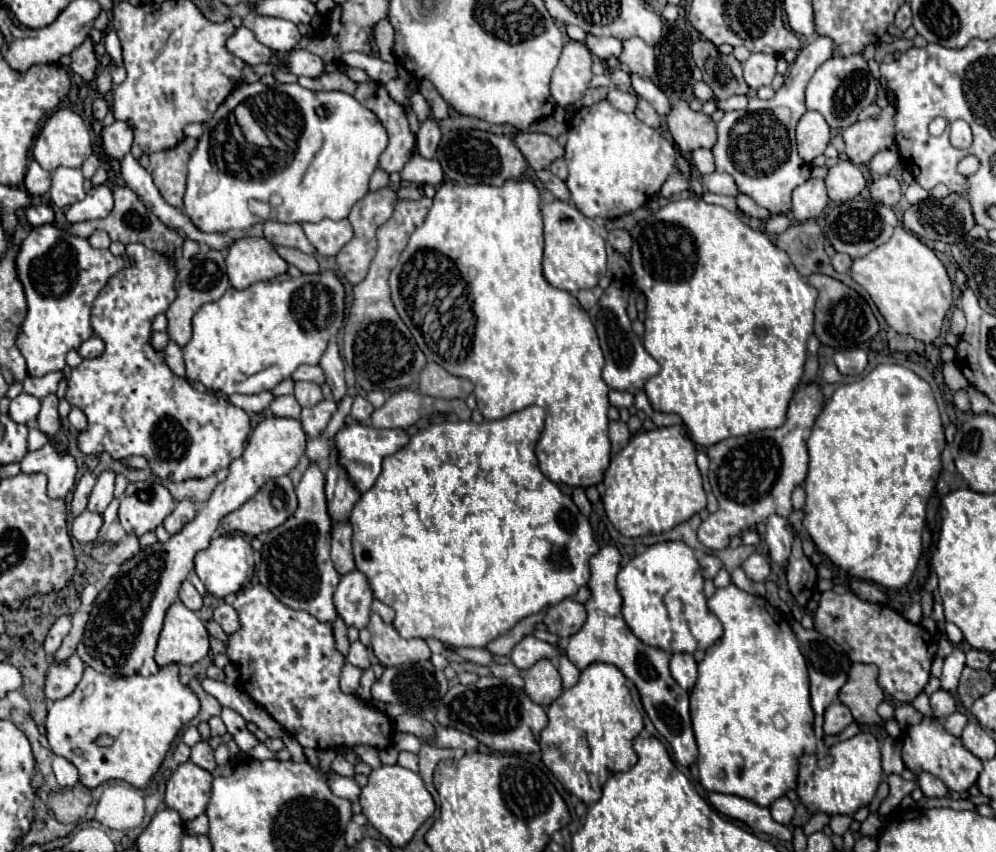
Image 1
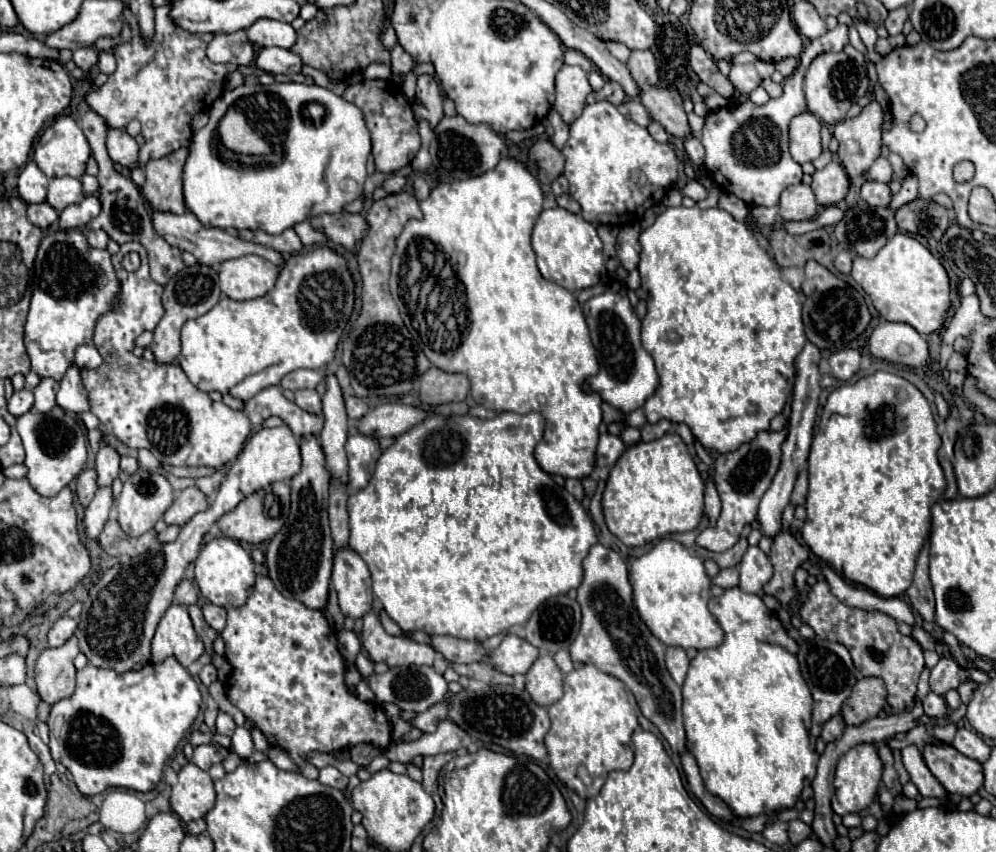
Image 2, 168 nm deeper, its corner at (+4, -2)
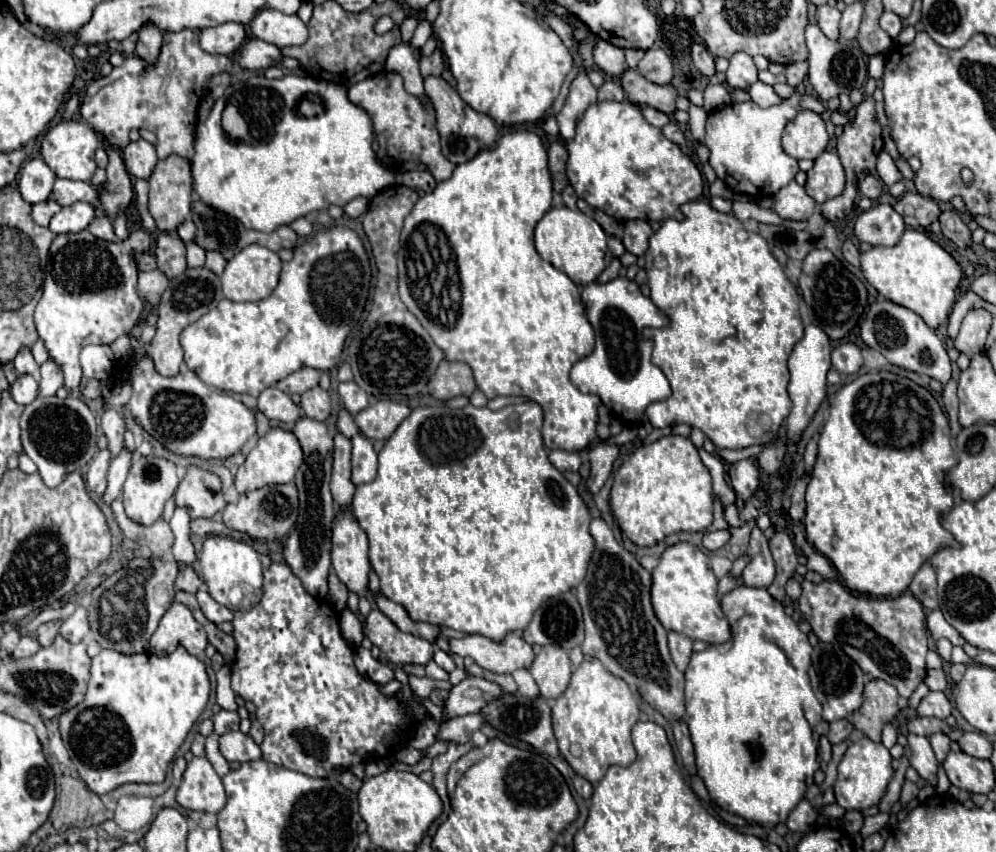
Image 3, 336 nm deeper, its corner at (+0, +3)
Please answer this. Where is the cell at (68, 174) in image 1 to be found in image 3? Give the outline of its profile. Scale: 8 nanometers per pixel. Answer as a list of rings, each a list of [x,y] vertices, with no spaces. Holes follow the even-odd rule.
[[[56,178],[54,190],[52,190],[52,198],[60,206],[70,206],[80,200],[92,202],[96,196],[98,192],[90,182],[76,182],[76,180],[64,180],[64,178]]]

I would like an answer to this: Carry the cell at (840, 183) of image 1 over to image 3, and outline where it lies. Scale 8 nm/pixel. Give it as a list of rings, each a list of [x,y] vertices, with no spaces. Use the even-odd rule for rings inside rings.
[[[824,152],[814,160],[814,168],[808,172],[806,192],[818,202],[824,204],[830,198],[842,194],[846,186],[846,176],[838,154]]]

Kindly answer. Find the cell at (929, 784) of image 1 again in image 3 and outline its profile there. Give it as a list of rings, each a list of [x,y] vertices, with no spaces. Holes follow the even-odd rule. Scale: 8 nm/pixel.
[[[908,734],[908,744],[912,750],[910,756],[910,766],[924,778],[930,786],[938,784],[938,760],[932,752],[932,746],[926,736],[918,734]]]

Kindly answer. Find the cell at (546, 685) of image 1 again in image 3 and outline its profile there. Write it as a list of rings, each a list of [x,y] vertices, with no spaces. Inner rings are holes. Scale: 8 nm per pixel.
[[[558,646],[540,648],[530,668],[530,674],[534,676],[544,698],[558,698],[568,688],[572,674],[568,652],[558,650]]]

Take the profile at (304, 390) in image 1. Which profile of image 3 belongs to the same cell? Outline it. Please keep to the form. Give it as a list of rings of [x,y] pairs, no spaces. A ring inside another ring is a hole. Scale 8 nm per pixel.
[[[320,386],[316,388],[310,388],[302,394],[302,400],[300,400],[300,406],[304,410],[304,414],[308,418],[314,418],[314,420],[320,420],[324,422],[328,416],[330,416],[330,396],[326,390],[322,390]]]

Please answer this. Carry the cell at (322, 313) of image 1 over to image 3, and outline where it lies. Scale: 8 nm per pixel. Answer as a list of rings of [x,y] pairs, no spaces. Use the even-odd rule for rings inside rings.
[[[340,226],[318,232],[314,238],[298,244],[294,248],[294,258],[282,264],[280,282],[272,296],[260,302],[232,302],[224,298],[214,310],[204,314],[194,324],[186,326],[180,334],[184,362],[208,386],[232,390],[238,394],[250,394],[254,398],[264,388],[276,384],[280,378],[300,370],[302,366],[330,370],[340,362],[344,340],[364,310],[370,290],[370,278],[370,262],[356,232]]]

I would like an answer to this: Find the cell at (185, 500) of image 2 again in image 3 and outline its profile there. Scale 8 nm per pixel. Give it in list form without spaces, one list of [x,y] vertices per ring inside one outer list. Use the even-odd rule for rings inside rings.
[[[190,466],[174,494],[178,508],[188,508],[192,518],[212,518],[224,510],[220,478],[196,466]]]

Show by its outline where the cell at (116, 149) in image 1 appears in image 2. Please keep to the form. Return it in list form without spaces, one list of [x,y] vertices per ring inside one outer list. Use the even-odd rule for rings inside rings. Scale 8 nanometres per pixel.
[[[110,129],[106,147],[110,153],[110,159],[114,163],[120,163],[126,169],[136,169],[138,167],[138,143],[134,137],[130,137],[124,129]]]

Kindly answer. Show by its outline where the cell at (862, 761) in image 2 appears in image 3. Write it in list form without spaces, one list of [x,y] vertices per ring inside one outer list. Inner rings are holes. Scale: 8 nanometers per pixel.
[[[866,736],[850,744],[842,762],[838,764],[838,780],[834,784],[836,802],[846,810],[866,810],[878,804],[894,774],[890,762],[892,762],[892,756],[888,748],[884,748],[884,744],[876,744]]]

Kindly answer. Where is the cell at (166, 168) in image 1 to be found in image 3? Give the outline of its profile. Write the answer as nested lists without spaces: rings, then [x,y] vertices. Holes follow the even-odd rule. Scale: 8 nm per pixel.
[[[170,154],[164,160],[158,160],[156,168],[152,170],[152,188],[148,198],[148,210],[156,220],[156,226],[164,232],[176,230],[188,216],[192,204],[192,174],[190,174],[190,160],[178,154]]]

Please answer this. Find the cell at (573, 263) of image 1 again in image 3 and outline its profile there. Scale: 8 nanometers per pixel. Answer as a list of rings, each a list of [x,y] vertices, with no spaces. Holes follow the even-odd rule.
[[[566,206],[550,208],[536,224],[534,232],[536,232],[538,254],[554,268],[568,274],[568,278],[574,284],[592,284],[604,272],[608,258],[606,232],[600,228],[600,224],[594,218],[586,216],[584,212],[570,210]]]

